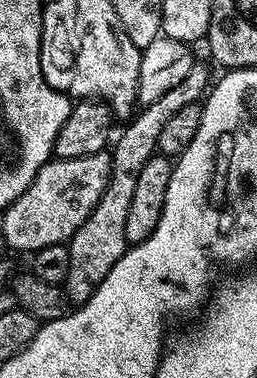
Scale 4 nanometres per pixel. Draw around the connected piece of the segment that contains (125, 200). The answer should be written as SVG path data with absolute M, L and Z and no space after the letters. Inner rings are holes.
M195 62L188 75L176 85L168 94L163 94L157 102L145 105L129 121L130 124L122 133L117 133L113 141L110 153L110 181L100 194L100 202L88 214L84 226L76 230L74 237L68 241L70 250L70 273L64 285L64 291L71 301L82 302L86 297L108 278L108 270L116 266L116 262L126 253L127 243L124 234L124 222L128 222L128 206L132 206L132 193L136 191L136 178L140 178L140 170L158 152L158 139L160 130L164 130L164 122L184 110L184 106L197 104L207 95L212 84L212 75L202 62ZM142 112L142 113L141 113ZM118 140L118 141L117 141Z

